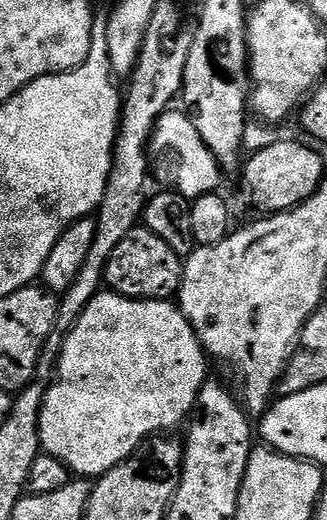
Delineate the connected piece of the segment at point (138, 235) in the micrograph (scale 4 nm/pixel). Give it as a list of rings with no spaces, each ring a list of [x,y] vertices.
[[[136,226],[113,250],[103,279],[110,291],[118,296],[127,296],[130,300],[170,301],[178,293],[183,281],[183,265],[180,256],[169,250],[169,245],[161,242],[157,234],[150,232],[146,226]]]

